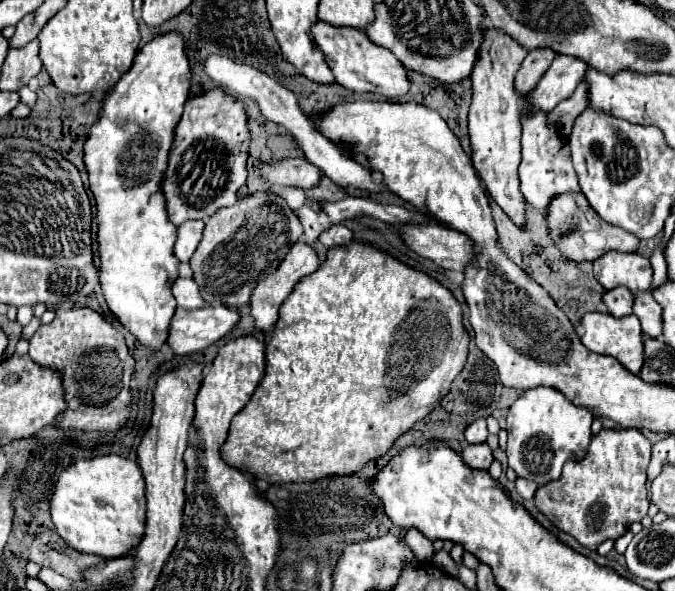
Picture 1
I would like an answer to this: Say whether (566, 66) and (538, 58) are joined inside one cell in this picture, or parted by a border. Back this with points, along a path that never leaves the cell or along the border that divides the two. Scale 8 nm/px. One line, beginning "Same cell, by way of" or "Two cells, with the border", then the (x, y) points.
Two cells, with the border (528, 96), (532, 88), (535, 88), (535, 85), (539, 83), (544, 72), (547, 72), (551, 63), (556, 59), (556, 54)

